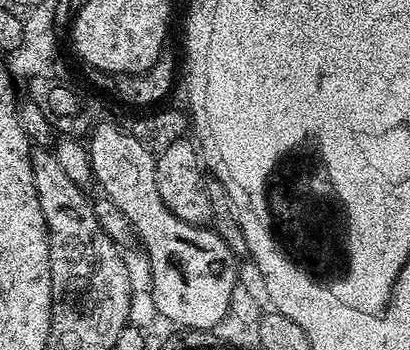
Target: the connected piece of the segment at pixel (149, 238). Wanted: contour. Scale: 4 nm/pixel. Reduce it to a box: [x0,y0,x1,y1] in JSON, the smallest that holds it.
[87,122,239,329]

